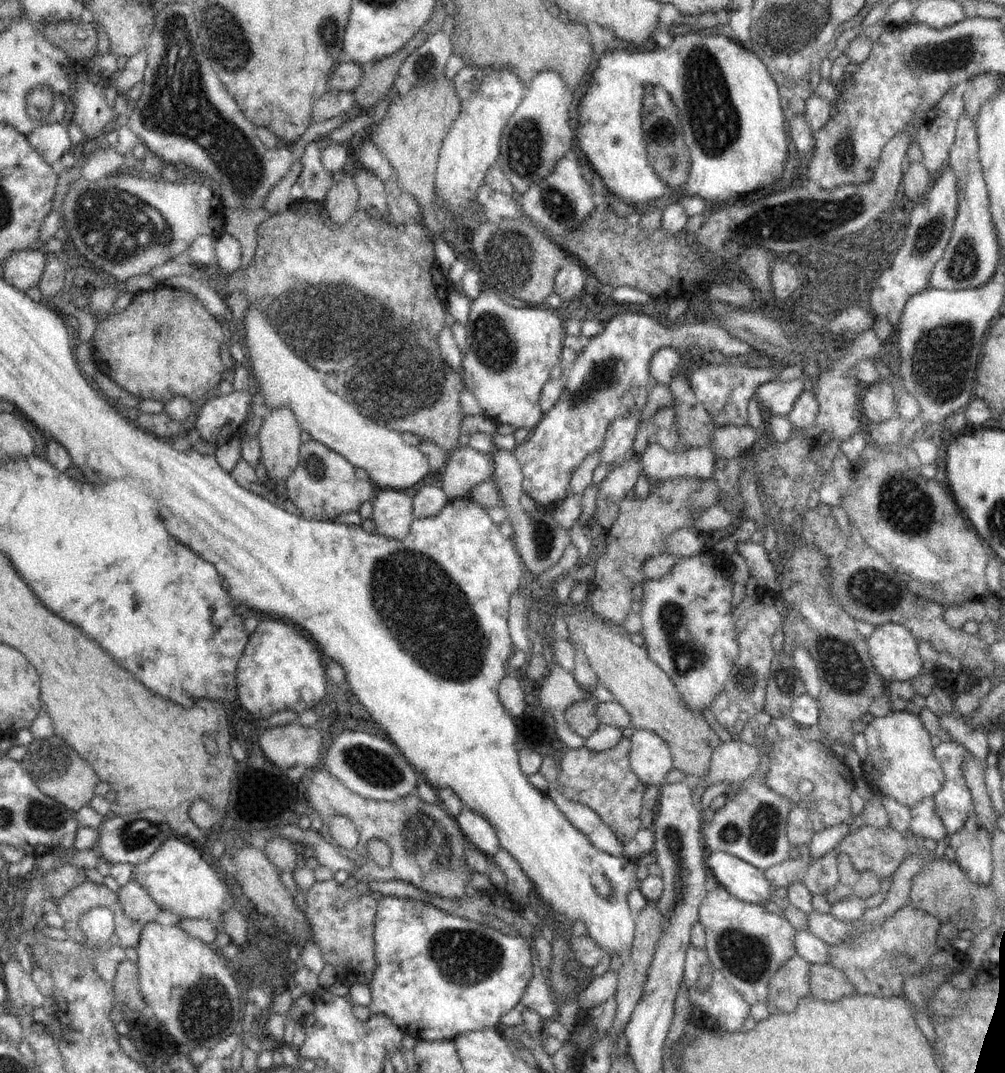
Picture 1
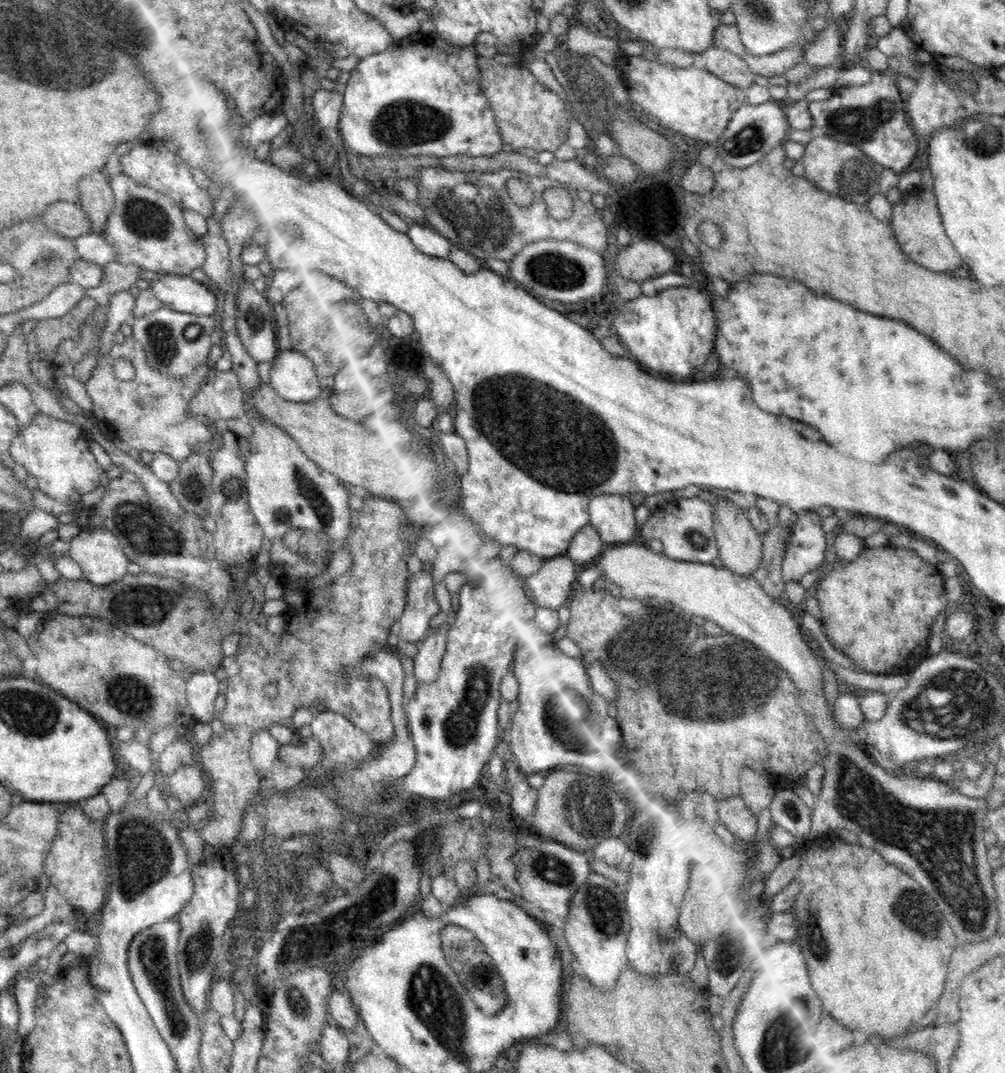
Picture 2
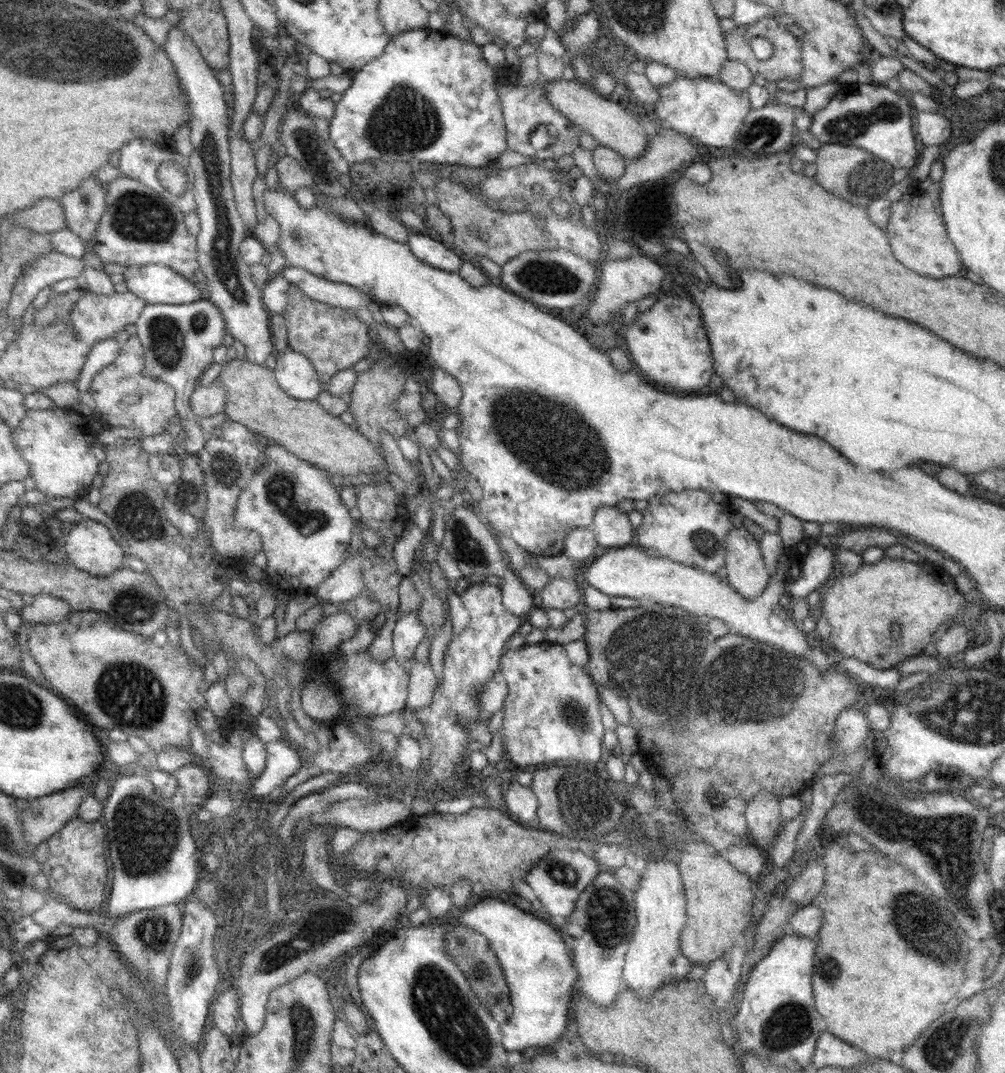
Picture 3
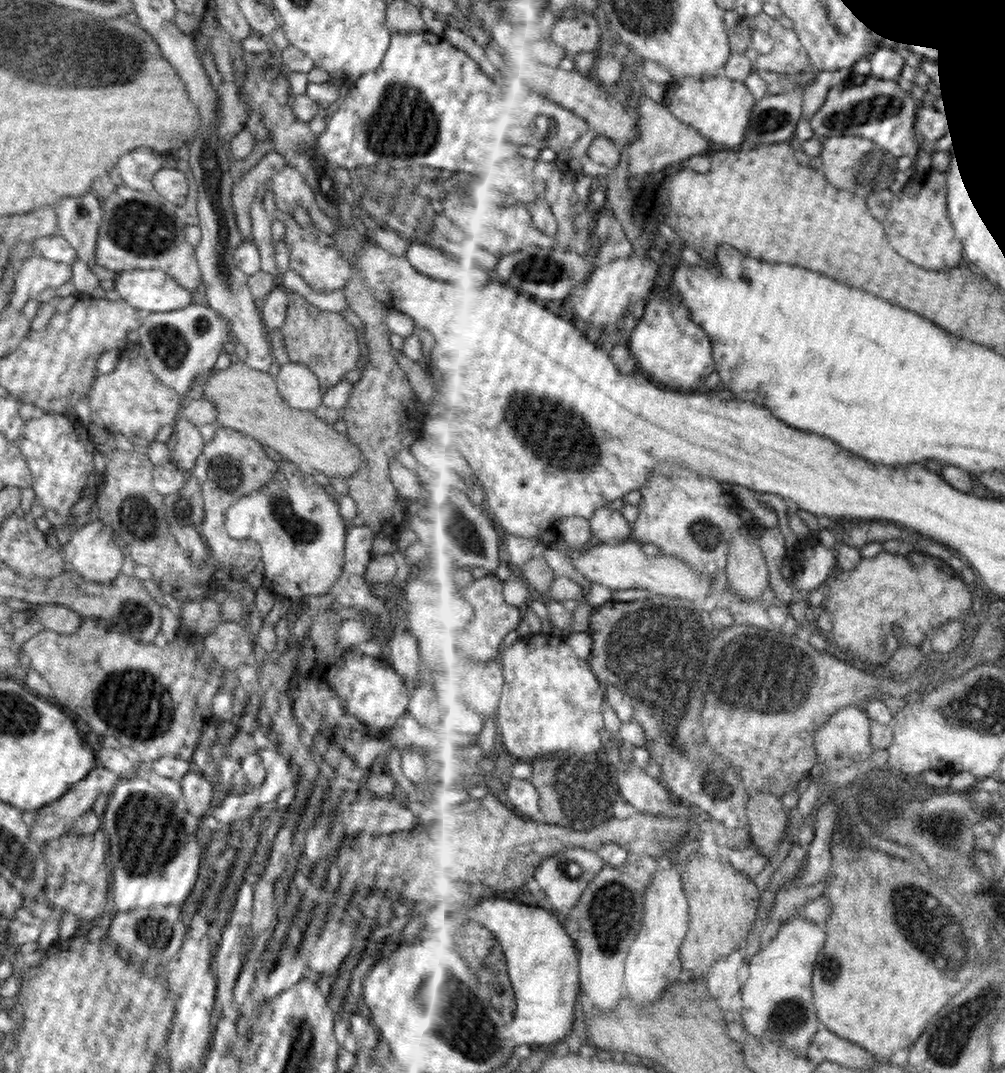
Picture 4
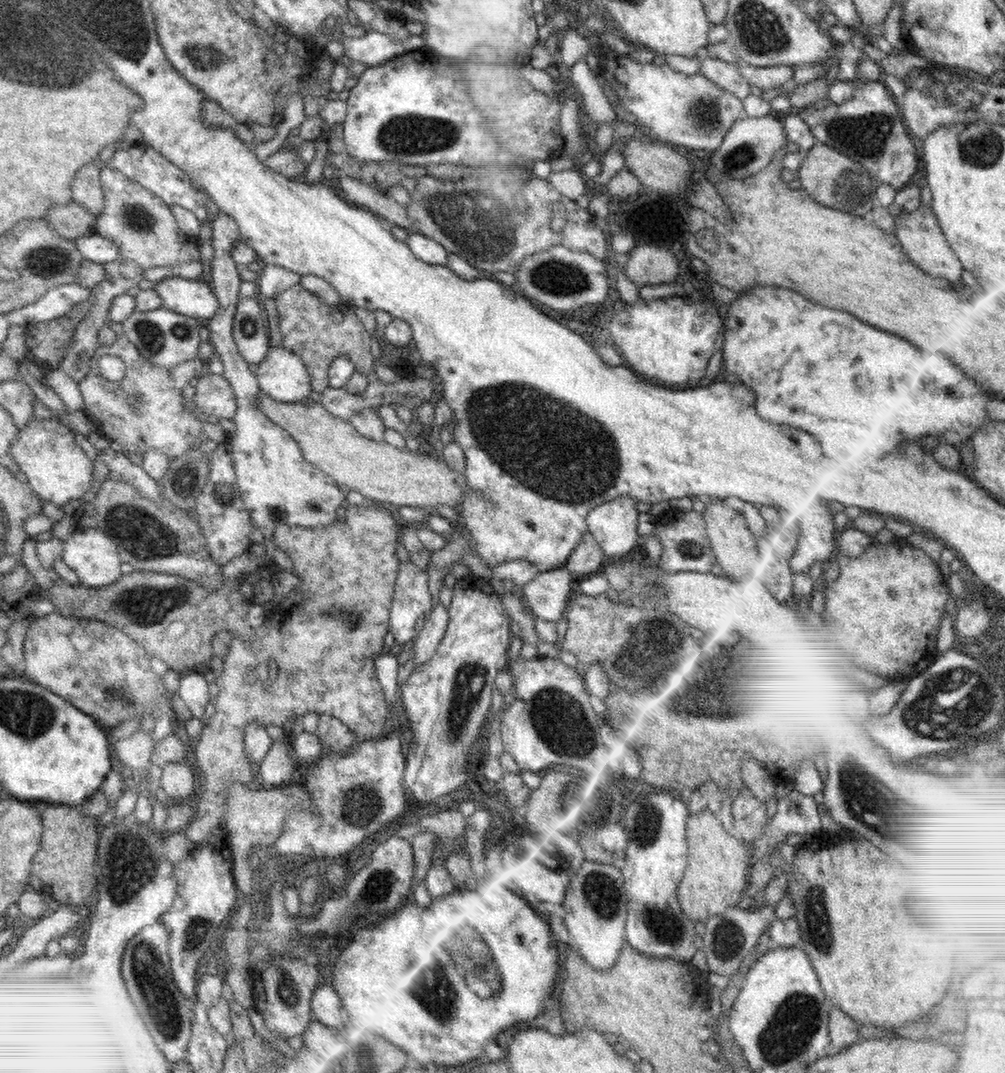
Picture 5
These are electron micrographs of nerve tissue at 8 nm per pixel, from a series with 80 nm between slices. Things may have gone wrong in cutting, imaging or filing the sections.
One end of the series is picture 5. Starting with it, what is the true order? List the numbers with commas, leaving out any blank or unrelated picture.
5, 2, 1, 3, 4

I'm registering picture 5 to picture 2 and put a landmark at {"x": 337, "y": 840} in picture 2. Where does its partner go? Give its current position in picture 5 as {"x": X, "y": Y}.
{"x": 329, "y": 840}

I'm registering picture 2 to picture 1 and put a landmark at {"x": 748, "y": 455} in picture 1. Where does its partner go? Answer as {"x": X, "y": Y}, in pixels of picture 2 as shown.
{"x": 298, "y": 696}

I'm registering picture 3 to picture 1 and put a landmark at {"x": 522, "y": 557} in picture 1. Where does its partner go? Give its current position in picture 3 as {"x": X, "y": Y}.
{"x": 478, "y": 523}

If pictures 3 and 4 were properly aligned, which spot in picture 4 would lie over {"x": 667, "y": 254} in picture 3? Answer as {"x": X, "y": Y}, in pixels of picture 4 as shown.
{"x": 668, "y": 247}

